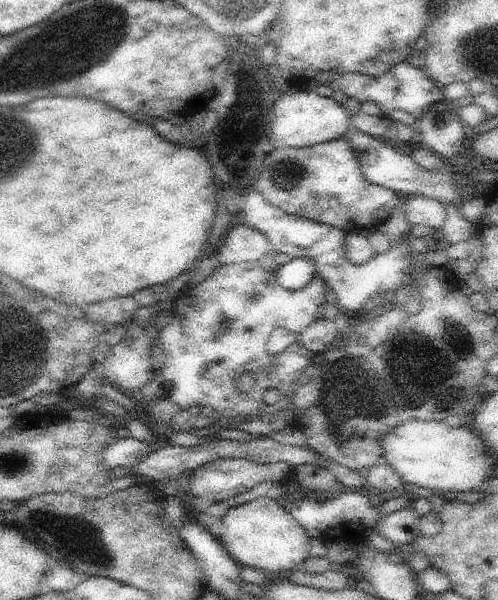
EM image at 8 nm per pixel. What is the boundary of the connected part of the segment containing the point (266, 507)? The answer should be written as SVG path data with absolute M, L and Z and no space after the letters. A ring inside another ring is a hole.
M258 497L241 505L230 507L224 515L224 527L215 529L216 536L226 551L240 566L259 571L292 571L310 557L310 537L292 514L270 497Z

